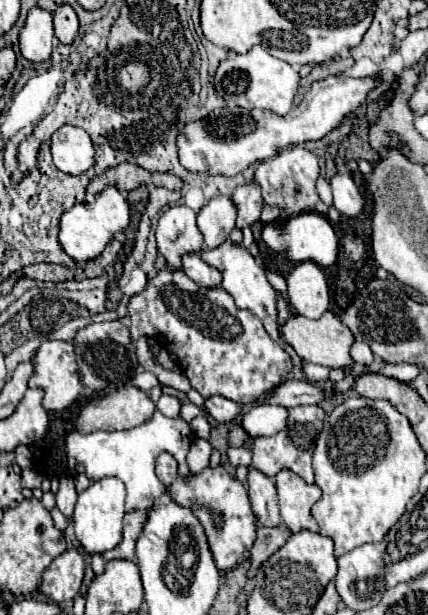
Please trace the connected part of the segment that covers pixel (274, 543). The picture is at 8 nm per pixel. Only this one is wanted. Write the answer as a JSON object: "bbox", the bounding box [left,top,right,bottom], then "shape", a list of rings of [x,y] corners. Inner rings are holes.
{"bbox":[247,521,289,579],"shape":[[[257,521],[257,537],[255,537],[255,545],[251,545],[251,549],[247,551],[247,561],[249,561],[249,569],[247,569],[247,579],[253,579],[257,569],[279,549],[287,543],[289,539],[289,529],[285,525],[277,525],[277,527],[265,527],[259,525]]]}

